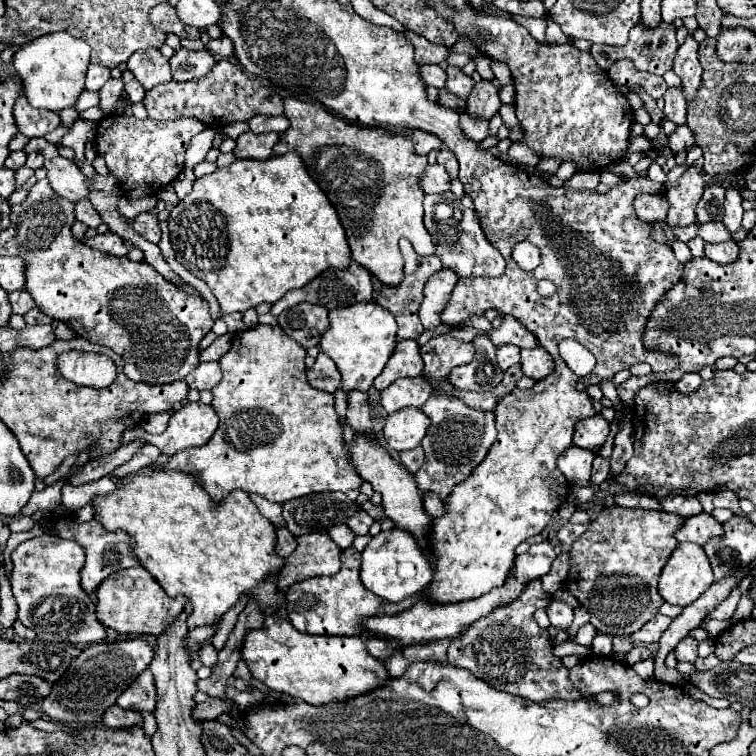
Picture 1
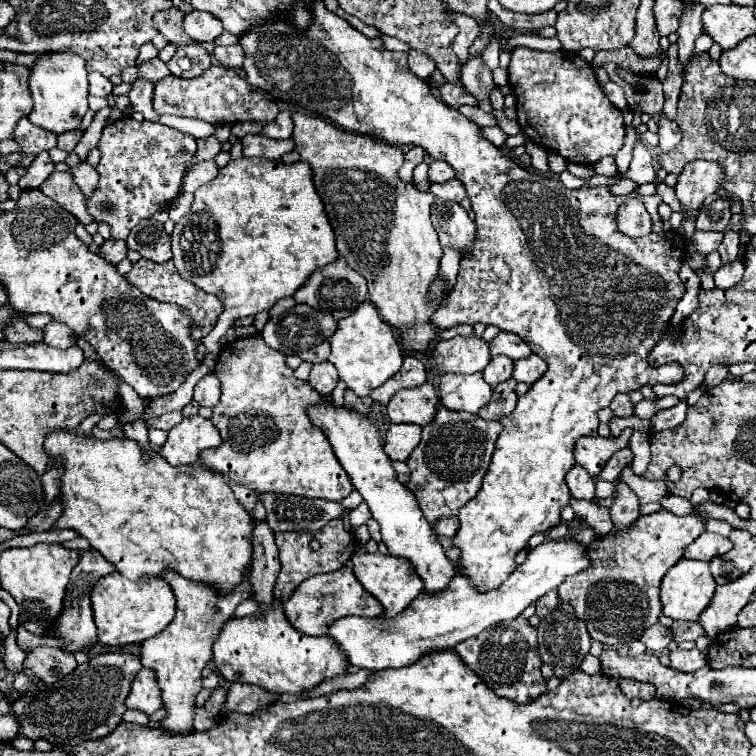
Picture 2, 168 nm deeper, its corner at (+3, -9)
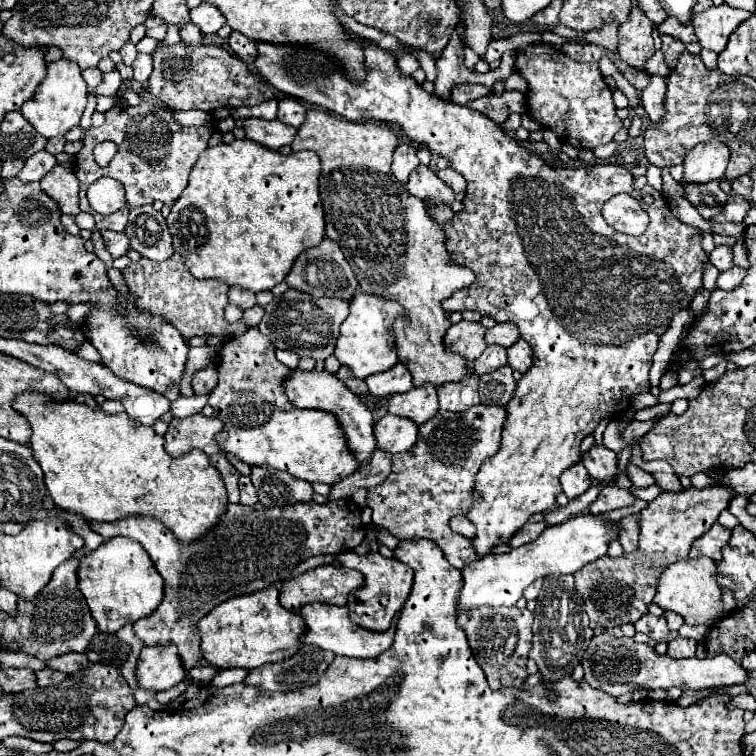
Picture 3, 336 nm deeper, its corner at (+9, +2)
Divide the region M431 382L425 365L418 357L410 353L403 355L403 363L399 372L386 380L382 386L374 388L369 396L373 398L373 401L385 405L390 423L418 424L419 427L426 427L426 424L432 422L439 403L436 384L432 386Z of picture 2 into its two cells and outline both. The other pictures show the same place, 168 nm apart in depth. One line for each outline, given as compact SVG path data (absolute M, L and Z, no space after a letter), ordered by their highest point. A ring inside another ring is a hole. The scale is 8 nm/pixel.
M403 355L403 363L399 370L392 378L386 380L382 386L374 388L369 395L373 401L379 404L387 405L390 399L401 388L417 387L425 384L429 380L425 365L415 355Z
M427 380L420 386L398 390L385 405L390 423L418 424L419 427L430 424L439 403L436 384L432 386L431 382Z

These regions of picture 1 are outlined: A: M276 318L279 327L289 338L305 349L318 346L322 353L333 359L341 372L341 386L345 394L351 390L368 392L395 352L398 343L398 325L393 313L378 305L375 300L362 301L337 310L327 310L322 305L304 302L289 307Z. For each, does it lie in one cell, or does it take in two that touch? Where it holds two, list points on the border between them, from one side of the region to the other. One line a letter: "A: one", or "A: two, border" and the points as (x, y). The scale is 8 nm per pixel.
A: two, border (330, 310), (327, 313), (329, 325), (320, 338), (318, 346)

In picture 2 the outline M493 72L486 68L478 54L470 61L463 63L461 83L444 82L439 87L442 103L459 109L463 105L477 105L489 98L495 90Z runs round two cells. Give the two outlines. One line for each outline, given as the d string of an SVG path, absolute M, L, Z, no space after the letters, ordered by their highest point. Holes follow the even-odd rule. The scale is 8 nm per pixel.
M478 54L470 61L463 63L461 71L461 84L466 88L467 93L471 94L477 101L477 104L484 102L489 98L492 90L495 90L495 82L493 82L493 72L486 68Z
M444 82L439 87L442 103L459 109L463 105L477 105L477 101L471 94L467 93L466 88L463 88L461 83L452 84Z

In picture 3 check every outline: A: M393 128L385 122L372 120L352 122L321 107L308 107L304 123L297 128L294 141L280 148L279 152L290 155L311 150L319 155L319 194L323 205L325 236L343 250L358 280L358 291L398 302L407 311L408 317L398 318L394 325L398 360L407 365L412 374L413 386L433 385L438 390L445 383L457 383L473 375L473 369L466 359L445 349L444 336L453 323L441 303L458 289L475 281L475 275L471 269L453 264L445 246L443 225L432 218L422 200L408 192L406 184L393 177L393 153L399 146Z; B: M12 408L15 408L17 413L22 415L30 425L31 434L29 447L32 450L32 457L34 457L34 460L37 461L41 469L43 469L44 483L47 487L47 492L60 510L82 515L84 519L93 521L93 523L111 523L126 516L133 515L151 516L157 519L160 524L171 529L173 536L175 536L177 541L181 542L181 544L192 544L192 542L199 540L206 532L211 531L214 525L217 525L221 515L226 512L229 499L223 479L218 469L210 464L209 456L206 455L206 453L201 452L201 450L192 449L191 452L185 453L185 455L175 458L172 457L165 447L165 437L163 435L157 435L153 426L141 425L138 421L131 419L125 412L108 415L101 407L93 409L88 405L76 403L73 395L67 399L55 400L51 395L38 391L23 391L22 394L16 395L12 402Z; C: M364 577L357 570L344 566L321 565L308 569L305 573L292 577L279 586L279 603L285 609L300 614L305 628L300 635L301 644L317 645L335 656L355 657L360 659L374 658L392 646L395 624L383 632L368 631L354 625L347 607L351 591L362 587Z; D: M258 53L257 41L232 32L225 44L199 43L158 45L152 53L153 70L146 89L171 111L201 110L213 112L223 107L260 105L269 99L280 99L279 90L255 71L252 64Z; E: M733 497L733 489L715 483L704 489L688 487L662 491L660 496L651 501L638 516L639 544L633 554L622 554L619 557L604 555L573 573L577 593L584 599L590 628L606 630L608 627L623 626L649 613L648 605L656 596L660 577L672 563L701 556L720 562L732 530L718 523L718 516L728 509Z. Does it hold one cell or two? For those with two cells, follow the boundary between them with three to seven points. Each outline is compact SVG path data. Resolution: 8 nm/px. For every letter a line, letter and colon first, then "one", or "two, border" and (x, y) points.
A: one
B: one
C: two, border (346, 605), (312, 601), (306, 603), (299, 610), (299, 613)
D: two, border (224, 45), (228, 50), (251, 65)
E: two, border (717, 522), (690, 545), (689, 557)

